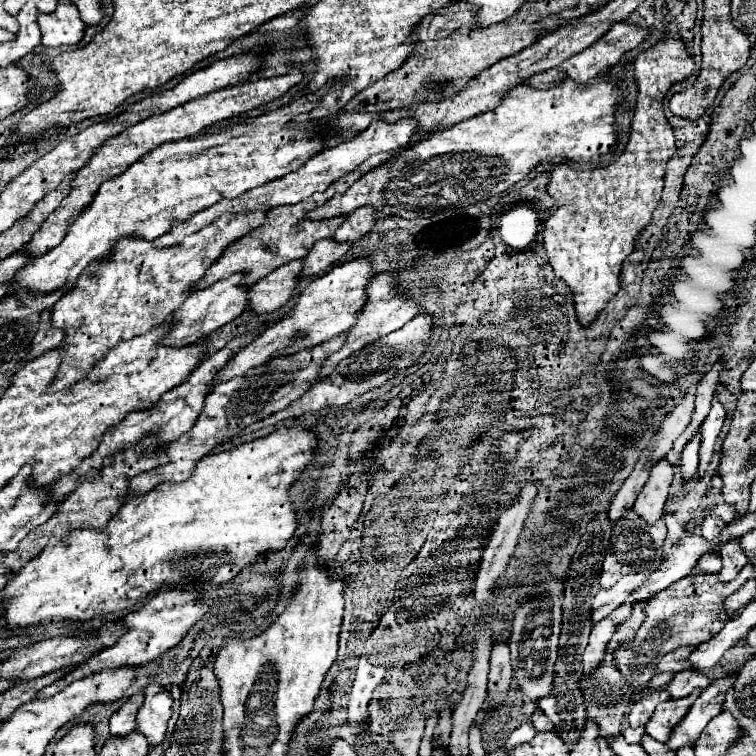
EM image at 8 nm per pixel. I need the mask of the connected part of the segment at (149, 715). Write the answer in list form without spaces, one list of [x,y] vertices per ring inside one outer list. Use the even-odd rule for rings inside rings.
[[[149,683],[145,687],[145,701],[137,713],[137,729],[149,739],[149,745],[159,745],[165,739],[167,721],[173,713],[173,697],[165,687]]]

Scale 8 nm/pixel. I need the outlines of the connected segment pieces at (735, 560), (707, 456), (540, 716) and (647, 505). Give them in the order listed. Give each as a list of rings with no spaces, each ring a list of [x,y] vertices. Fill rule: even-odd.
[[[735,537],[735,539],[729,539],[727,543],[723,543],[719,555],[723,559],[723,569],[719,571],[719,579],[723,579],[723,581],[735,579],[737,571],[747,563],[747,555],[741,549],[741,537]]]
[[[715,395],[713,397],[713,403],[711,403],[711,411],[709,415],[705,417],[703,425],[701,425],[701,449],[699,449],[699,475],[705,473],[705,467],[707,463],[711,461],[711,453],[713,453],[713,445],[715,445],[715,439],[725,423],[725,407],[721,405],[719,397]]]
[[[537,709],[537,711],[535,711],[535,713],[530,717],[529,721],[533,723],[533,727],[535,727],[537,731],[555,731],[553,723],[549,723],[549,721],[545,719],[545,714],[541,709]]]
[[[663,457],[649,471],[649,481],[637,495],[635,513],[639,513],[639,517],[643,517],[647,523],[655,523],[663,515],[663,505],[667,501],[669,485],[675,475],[675,465]]]

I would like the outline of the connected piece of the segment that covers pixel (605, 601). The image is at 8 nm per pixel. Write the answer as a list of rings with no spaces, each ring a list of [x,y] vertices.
[[[659,563],[655,569],[649,569],[649,571],[643,571],[643,573],[631,573],[631,575],[625,575],[619,579],[619,583],[615,583],[611,589],[601,589],[595,597],[593,597],[593,609],[591,609],[591,625],[597,621],[601,621],[603,617],[607,617],[613,609],[617,609],[619,605],[625,603],[625,599],[645,583],[645,579],[661,569],[663,563]]]

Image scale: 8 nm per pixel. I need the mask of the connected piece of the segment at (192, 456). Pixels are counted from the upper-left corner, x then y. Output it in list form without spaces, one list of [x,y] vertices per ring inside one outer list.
[[[337,335],[335,339],[329,339],[317,347],[309,347],[309,349],[303,349],[295,355],[287,355],[281,359],[271,359],[269,363],[263,363],[261,367],[251,369],[245,375],[239,375],[239,377],[229,379],[227,383],[221,383],[219,387],[215,387],[207,395],[205,405],[203,405],[195,425],[187,433],[183,433],[177,441],[163,445],[163,453],[167,455],[169,461],[151,471],[145,471],[137,477],[131,477],[129,495],[131,497],[143,495],[165,481],[187,479],[187,475],[191,473],[191,467],[195,467],[195,463],[199,459],[209,455],[215,445],[237,435],[243,427],[257,423],[259,419],[265,419],[267,415],[287,407],[287,403],[295,401],[303,391],[307,391],[307,387],[311,387],[319,379],[319,367],[323,365],[327,355],[335,353],[343,345],[343,339],[345,339],[345,335]]]

